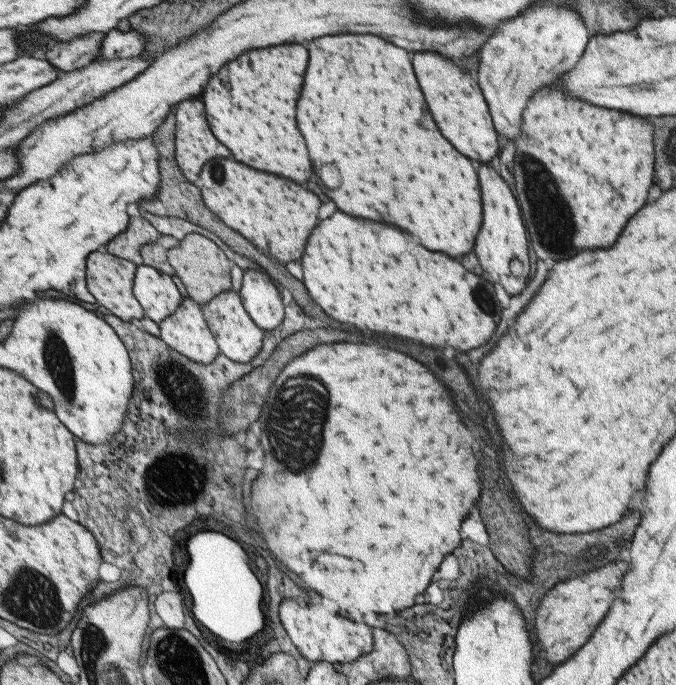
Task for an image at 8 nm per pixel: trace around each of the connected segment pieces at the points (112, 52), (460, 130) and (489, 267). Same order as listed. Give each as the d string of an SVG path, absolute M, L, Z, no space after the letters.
M115 30L109 32L102 42L100 58L135 58L145 52L145 35L137 31L121 32Z
M413 54L413 64L417 64L417 76L421 76L421 88L425 88L425 100L429 100L429 108L433 108L433 116L437 116L441 132L445 132L445 136L449 136L449 140L453 140L453 144L457 144L457 148L461 148L461 152L471 160L489 162L499 152L499 144L480 85L475 84L463 68L439 54Z
M481 166L481 188L485 188L485 228L481 228L481 236L477 236L477 248L473 248L481 270L485 272L481 276L491 284L501 284L509 296L519 294L525 286L525 280L529 278L526 226L523 226L521 206L515 202L511 190L493 168Z

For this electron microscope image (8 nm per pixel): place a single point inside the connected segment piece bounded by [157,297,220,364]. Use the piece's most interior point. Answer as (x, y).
(185, 330)

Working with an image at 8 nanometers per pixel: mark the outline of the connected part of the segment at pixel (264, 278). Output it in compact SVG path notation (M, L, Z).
M263 270L243 271L238 293L245 310L258 327L268 331L280 326L284 320L283 302L267 273Z

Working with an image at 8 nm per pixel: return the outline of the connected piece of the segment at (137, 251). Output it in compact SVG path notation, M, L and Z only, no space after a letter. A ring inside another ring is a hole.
M131 217L129 221L128 229L117 235L105 246L104 250L133 261L135 264L143 265L143 247L145 244L155 242L159 232L146 218Z

